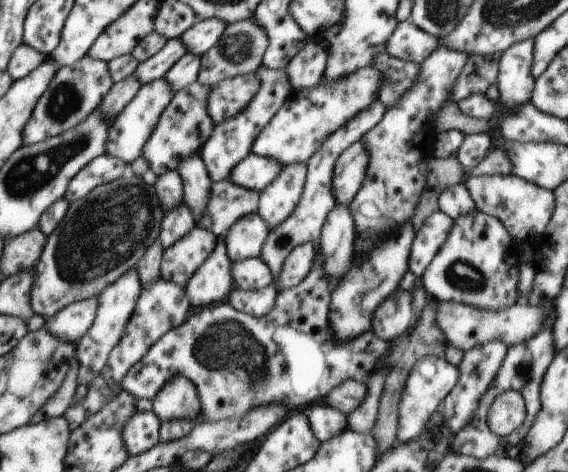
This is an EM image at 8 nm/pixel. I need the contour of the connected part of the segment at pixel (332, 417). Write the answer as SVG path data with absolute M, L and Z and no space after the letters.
M316 405L307 416L311 430L321 442L332 440L348 427L347 414L334 406Z

